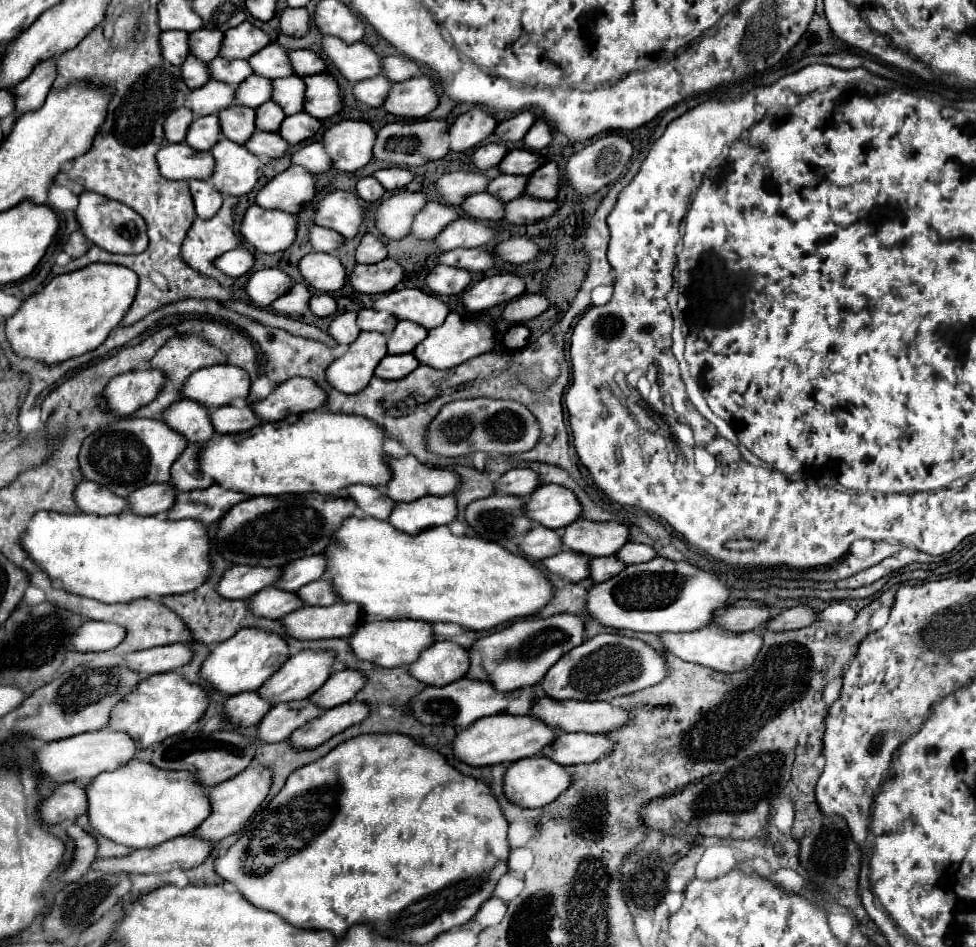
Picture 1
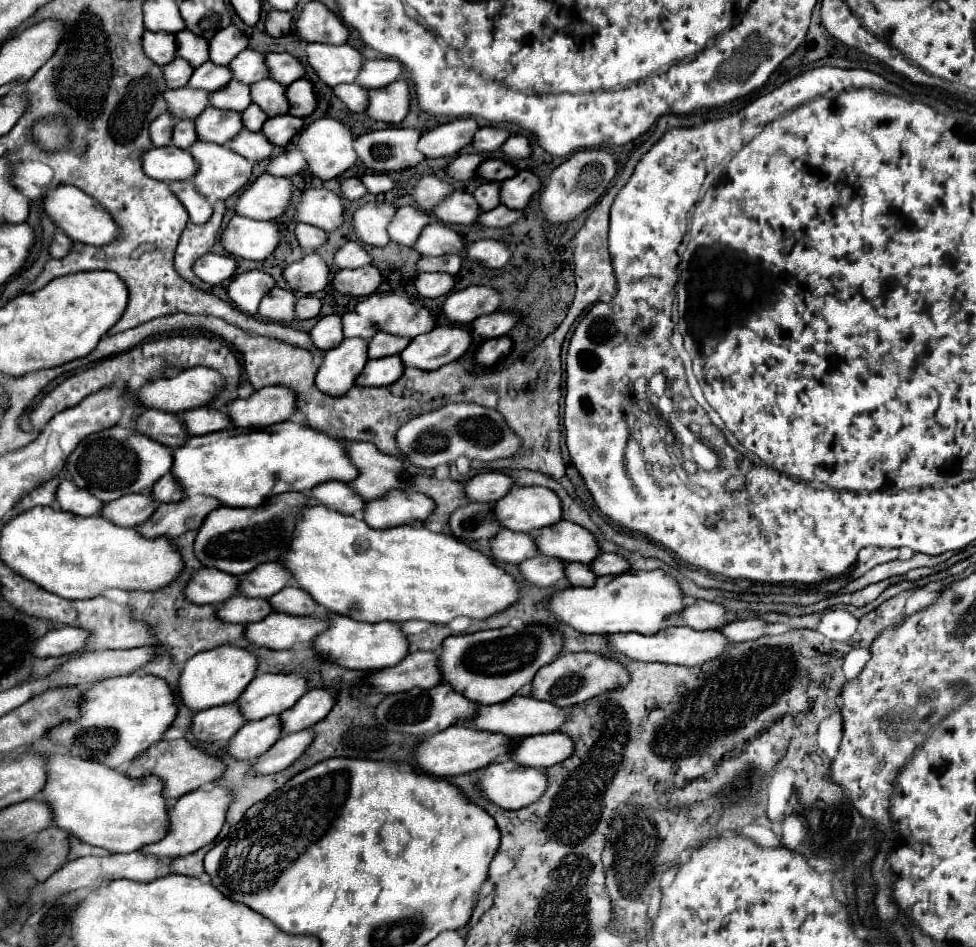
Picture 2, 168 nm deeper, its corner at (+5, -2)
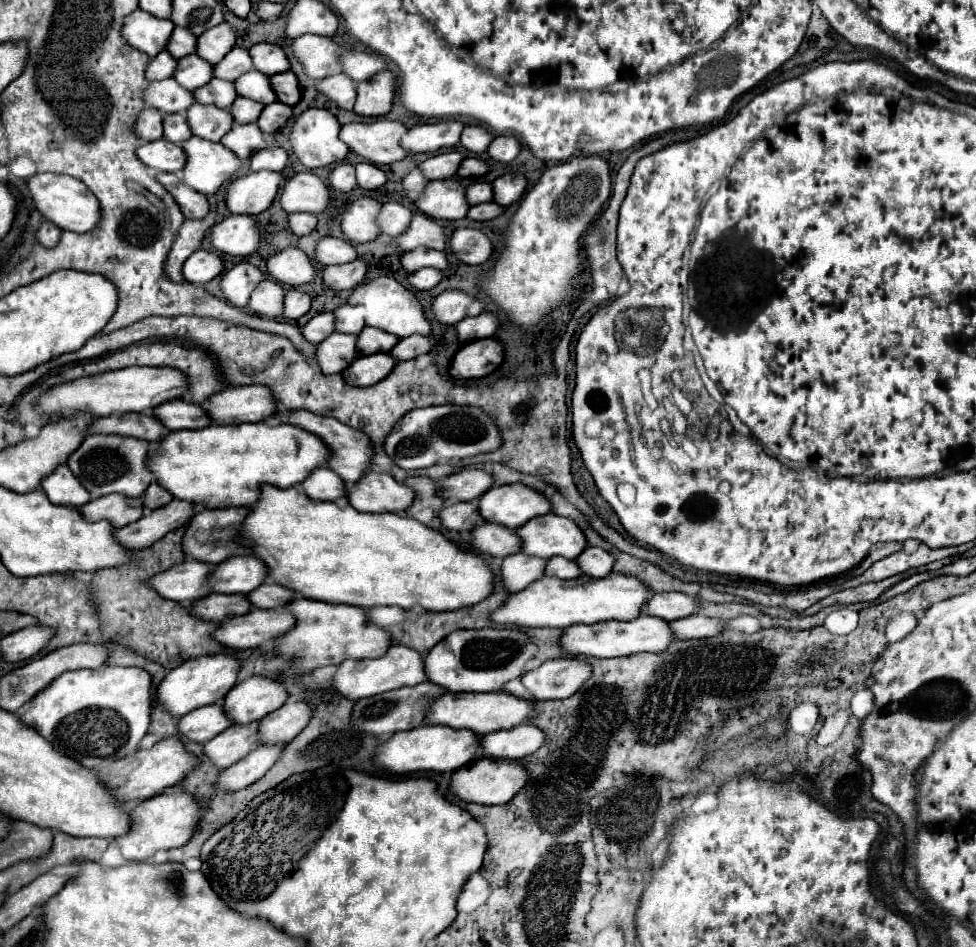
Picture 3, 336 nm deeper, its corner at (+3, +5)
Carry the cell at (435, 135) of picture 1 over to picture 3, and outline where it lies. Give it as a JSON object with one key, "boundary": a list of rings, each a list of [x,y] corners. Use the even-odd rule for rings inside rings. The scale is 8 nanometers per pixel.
{"boundary":[[[377,120],[371,124],[345,124],[341,140],[371,164],[393,164],[403,160],[409,152],[401,146],[407,128],[401,122]]]}

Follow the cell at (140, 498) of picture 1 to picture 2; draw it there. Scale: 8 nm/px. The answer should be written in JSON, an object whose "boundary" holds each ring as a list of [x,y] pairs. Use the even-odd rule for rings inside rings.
{"boundary":[[[125,495],[117,501],[105,503],[101,509],[101,517],[117,523],[121,527],[137,527],[149,519],[155,511],[155,501],[147,495]]]}

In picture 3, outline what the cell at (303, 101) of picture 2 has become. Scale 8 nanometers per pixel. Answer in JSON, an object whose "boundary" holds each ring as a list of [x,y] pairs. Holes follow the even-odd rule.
{"boundary":[[[289,70],[283,74],[275,74],[271,76],[271,86],[279,98],[279,102],[295,106],[301,100],[301,88],[299,88],[299,80],[297,76]]]}

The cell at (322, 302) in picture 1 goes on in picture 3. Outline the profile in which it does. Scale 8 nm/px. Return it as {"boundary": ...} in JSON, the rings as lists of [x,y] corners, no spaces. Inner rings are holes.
{"boundary":[[[289,290],[287,296],[285,296],[285,312],[283,312],[283,318],[297,320],[299,316],[307,314],[309,308],[311,308],[311,296],[309,294],[303,294],[299,290]]]}

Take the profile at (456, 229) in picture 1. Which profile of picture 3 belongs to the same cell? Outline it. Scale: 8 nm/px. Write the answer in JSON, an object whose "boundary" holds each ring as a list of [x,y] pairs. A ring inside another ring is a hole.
{"boundary":[[[415,212],[411,226],[407,228],[405,234],[397,238],[397,242],[405,252],[411,252],[419,246],[433,248],[433,250],[445,250],[449,238],[445,236],[443,226],[439,226],[437,220],[425,216],[423,212]]]}

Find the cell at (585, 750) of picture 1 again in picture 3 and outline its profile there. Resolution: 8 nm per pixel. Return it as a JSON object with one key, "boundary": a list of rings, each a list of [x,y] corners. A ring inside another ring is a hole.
{"boundary":[[[533,724],[515,726],[515,730],[497,730],[481,736],[481,746],[491,758],[523,760],[545,744],[545,732]]]}

